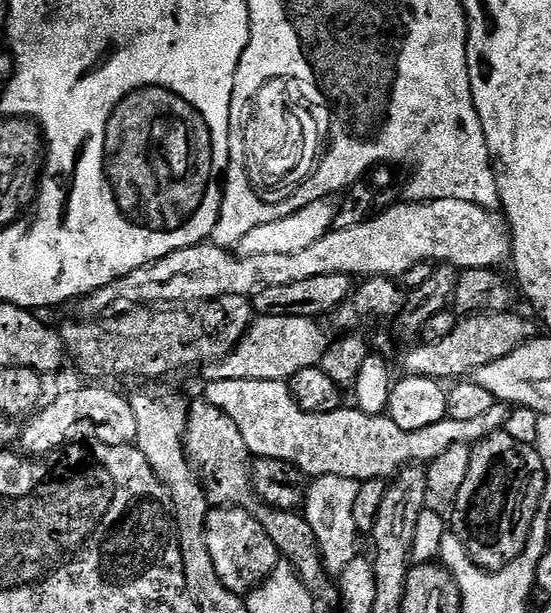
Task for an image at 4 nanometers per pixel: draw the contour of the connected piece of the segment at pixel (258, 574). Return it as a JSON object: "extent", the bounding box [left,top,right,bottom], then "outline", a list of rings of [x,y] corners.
{"extent":[202,508,278,597],"outline":[[[212,508],[202,535],[222,586],[234,594],[247,597],[276,569],[278,553],[274,542],[270,542],[270,534],[262,530],[262,522],[258,522],[258,518],[245,508]]]}

